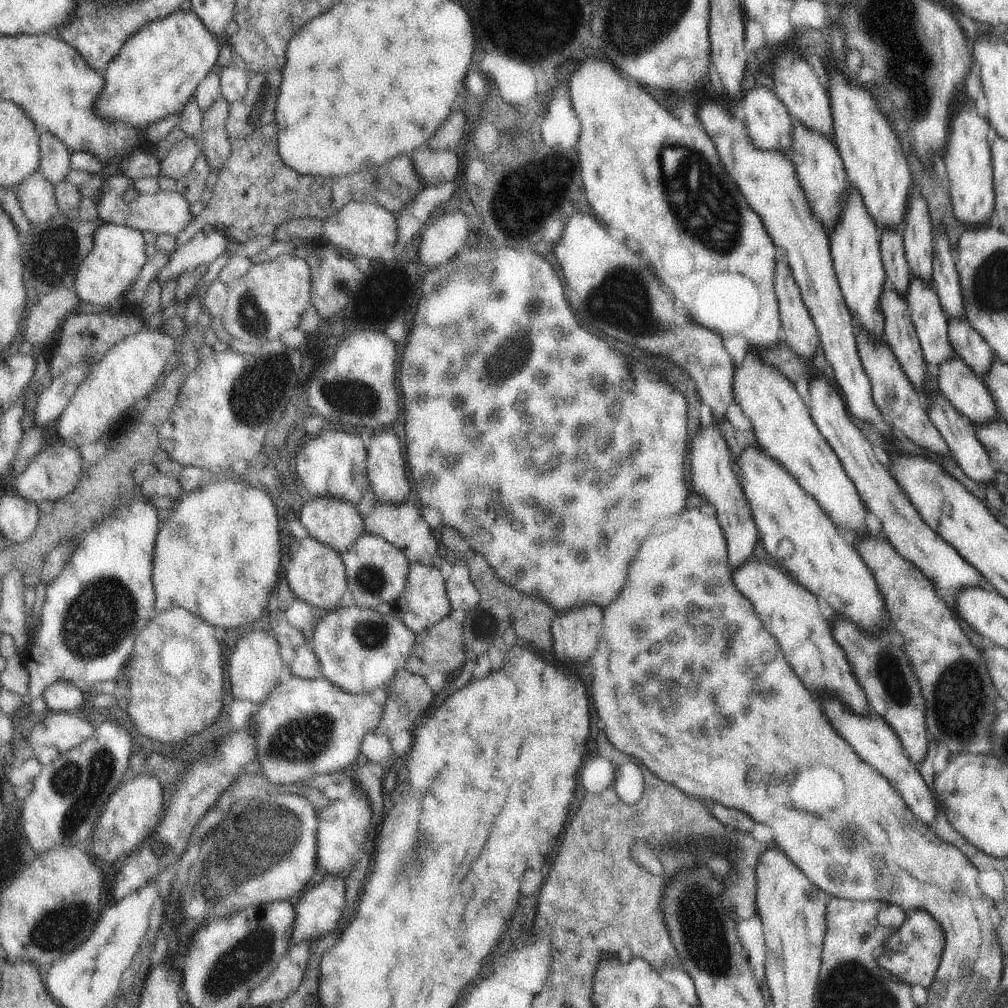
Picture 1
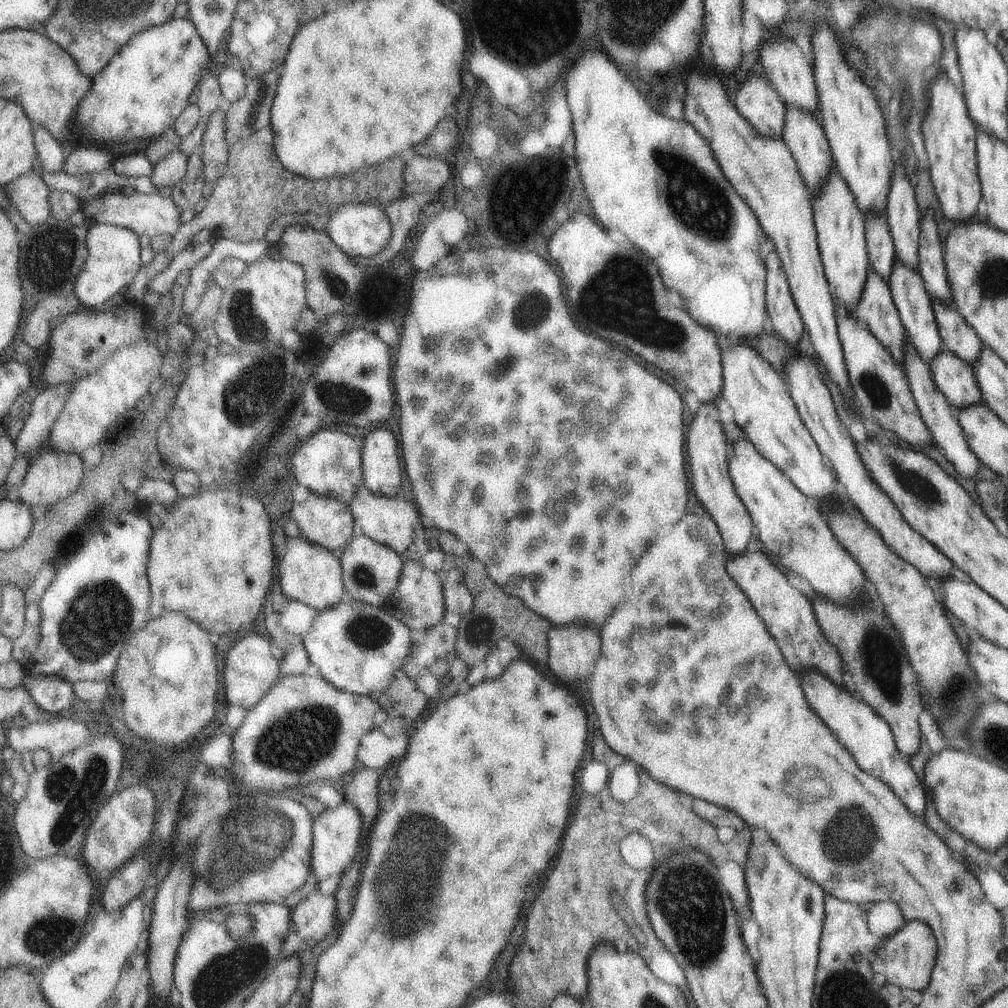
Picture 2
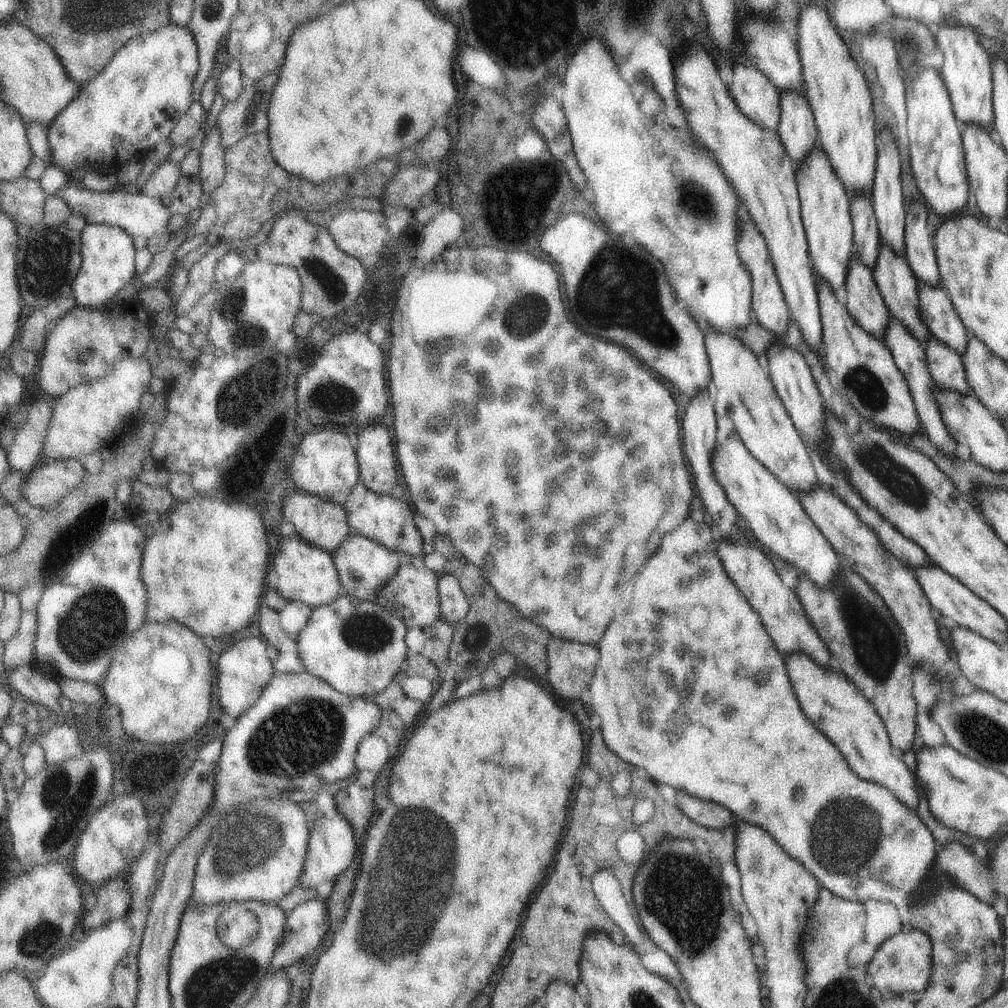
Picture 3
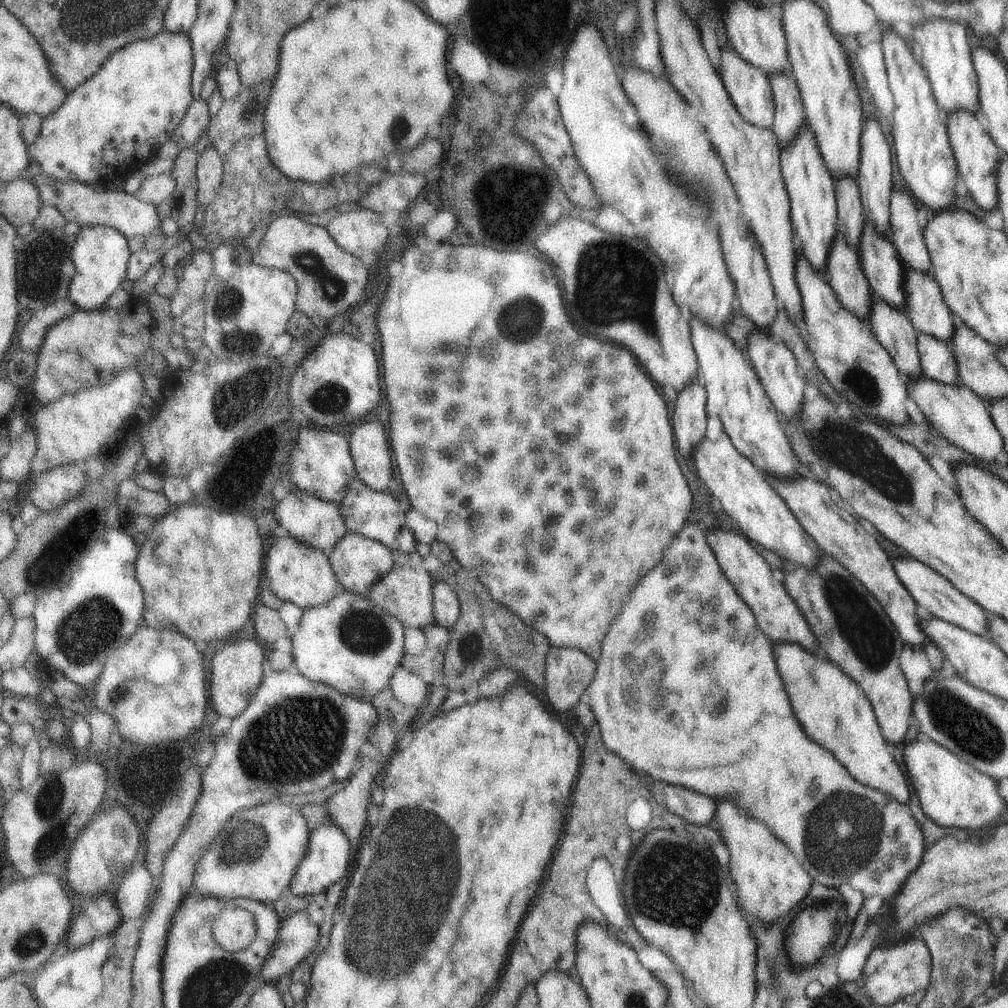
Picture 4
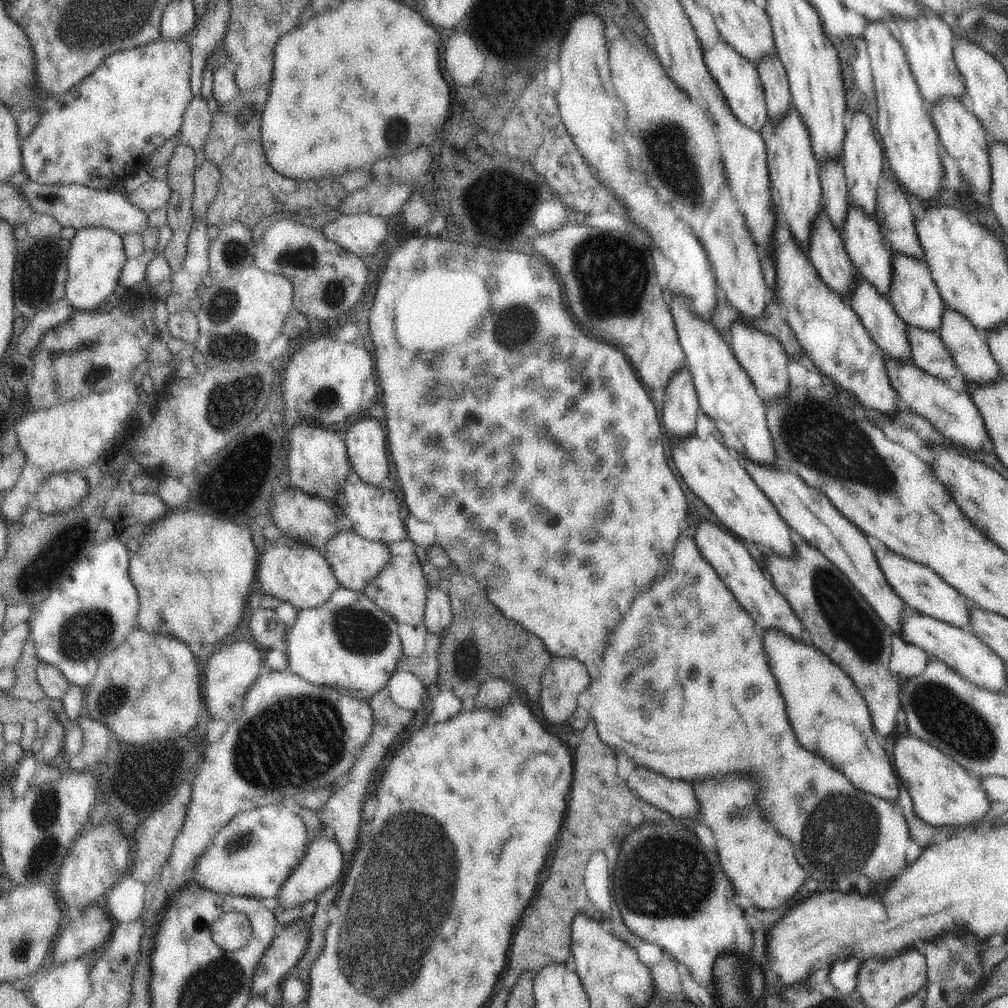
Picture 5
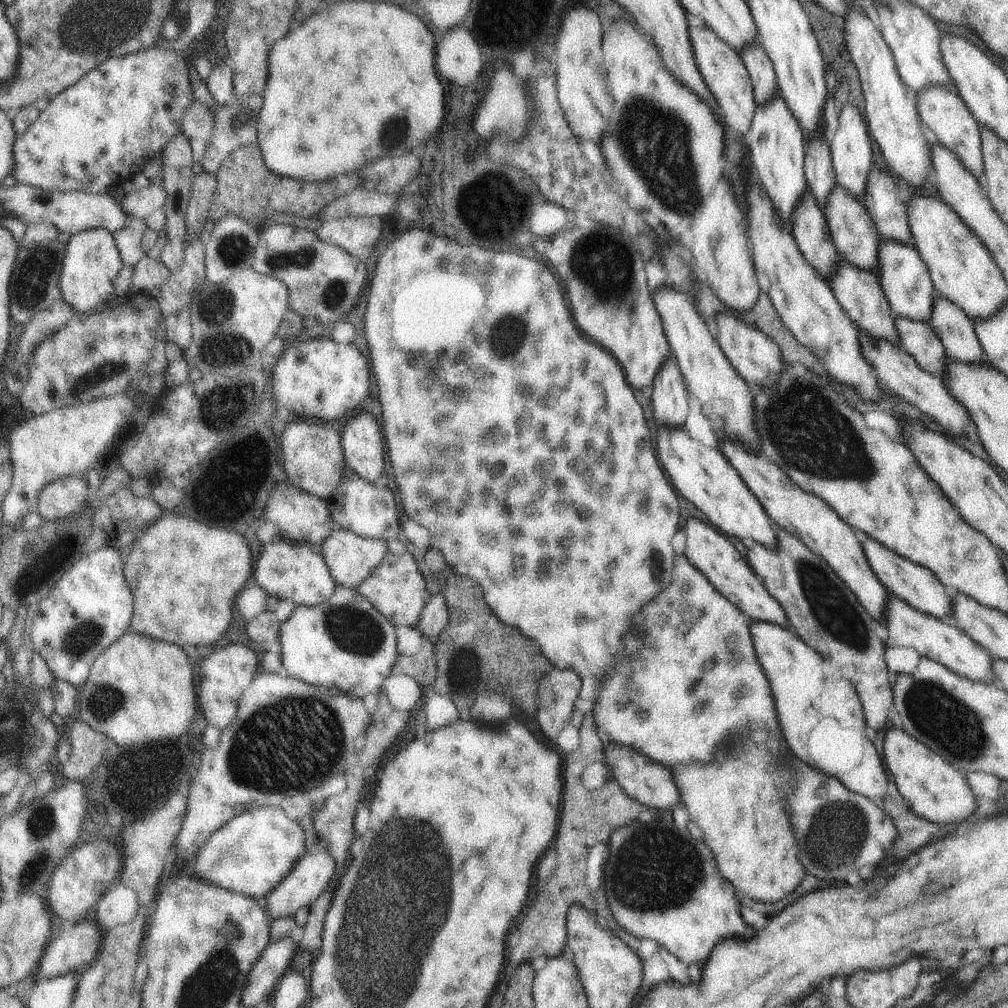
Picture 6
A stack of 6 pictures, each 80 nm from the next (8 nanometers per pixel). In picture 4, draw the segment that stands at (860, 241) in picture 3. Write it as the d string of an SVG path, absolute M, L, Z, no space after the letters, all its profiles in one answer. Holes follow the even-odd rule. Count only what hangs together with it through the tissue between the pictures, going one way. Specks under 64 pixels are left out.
M852 177L834 180L838 230L846 237L846 242L858 252L859 238L866 227L866 216L860 202L857 182Z

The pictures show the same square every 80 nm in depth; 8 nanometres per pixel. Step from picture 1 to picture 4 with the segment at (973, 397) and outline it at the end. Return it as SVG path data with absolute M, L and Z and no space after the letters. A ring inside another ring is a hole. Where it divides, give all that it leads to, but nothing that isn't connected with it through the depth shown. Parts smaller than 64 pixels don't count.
M917 332L917 351L923 374L944 383L954 385L960 374L953 348L934 335Z

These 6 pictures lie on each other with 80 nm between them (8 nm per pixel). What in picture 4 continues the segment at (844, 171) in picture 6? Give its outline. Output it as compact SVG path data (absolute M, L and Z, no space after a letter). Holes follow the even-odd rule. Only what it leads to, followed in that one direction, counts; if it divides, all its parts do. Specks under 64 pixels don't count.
M875 118L863 120L863 132L859 138L859 167L855 181L859 188L860 202L862 203L866 220L875 224L875 228L879 233L886 234L889 231L889 204L892 186L892 147L886 142L884 134L882 134L881 126Z

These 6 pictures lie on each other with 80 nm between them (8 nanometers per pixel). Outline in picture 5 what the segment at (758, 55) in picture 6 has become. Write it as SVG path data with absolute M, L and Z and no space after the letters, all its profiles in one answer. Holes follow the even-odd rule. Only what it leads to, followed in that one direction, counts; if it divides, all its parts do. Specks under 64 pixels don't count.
M764 55L753 64L759 74L767 106L767 116L776 122L790 107L789 84L782 63L776 55Z

